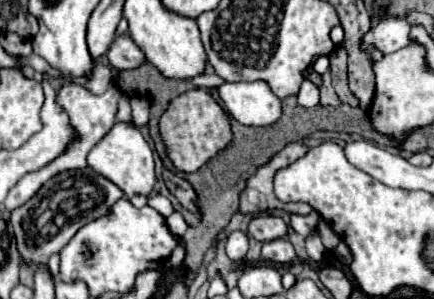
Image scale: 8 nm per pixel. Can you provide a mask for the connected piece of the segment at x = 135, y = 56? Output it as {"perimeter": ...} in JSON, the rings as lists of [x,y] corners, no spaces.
{"perimeter":[[[129,34],[117,36],[117,38],[113,40],[113,44],[109,46],[109,50],[107,50],[105,56],[107,56],[109,64],[111,64],[113,68],[117,68],[117,70],[135,68],[135,66],[139,66],[139,64],[145,60],[143,52],[139,50],[139,46],[135,46],[135,42],[131,40]]]}

